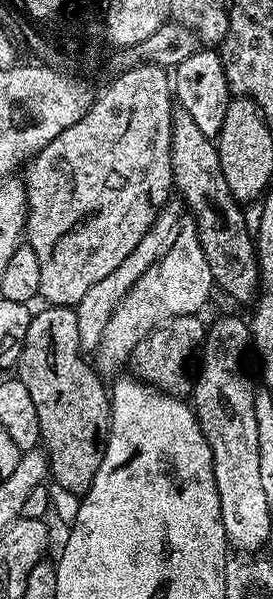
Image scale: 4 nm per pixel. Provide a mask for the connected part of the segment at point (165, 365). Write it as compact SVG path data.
M186 314L170 318L168 322L158 326L152 334L145 336L145 340L141 340L141 344L137 344L137 348L133 348L129 363L130 373L140 382L156 386L164 394L190 395L193 389L193 363L205 337L205 322L201 319L202 317Z

